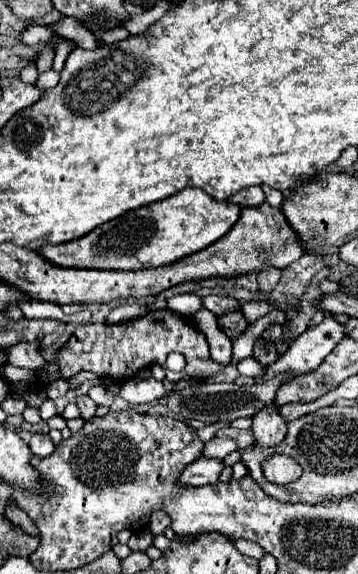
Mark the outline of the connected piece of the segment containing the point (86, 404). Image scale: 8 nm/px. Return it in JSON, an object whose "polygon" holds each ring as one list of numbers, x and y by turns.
{"polygon":[[83,395,83,397,77,397,77,407,79,407,79,411,81,411,81,419,91,419,93,415,95,415,95,409,97,409,97,405,95,405,95,401,91,399,91,397,87,397,87,395]]}

